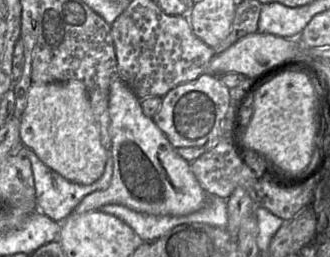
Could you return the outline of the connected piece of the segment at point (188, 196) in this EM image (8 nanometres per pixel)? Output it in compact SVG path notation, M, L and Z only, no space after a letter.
M118 75L112 79L109 92L109 115L111 138L110 156L114 170L111 183L106 190L95 191L85 196L73 213L82 214L99 210L108 204L119 204L138 212L151 215L187 215L199 210L206 200L206 192L198 183L190 169L190 162L182 158L171 145L164 133L147 117L141 108L141 99Z

